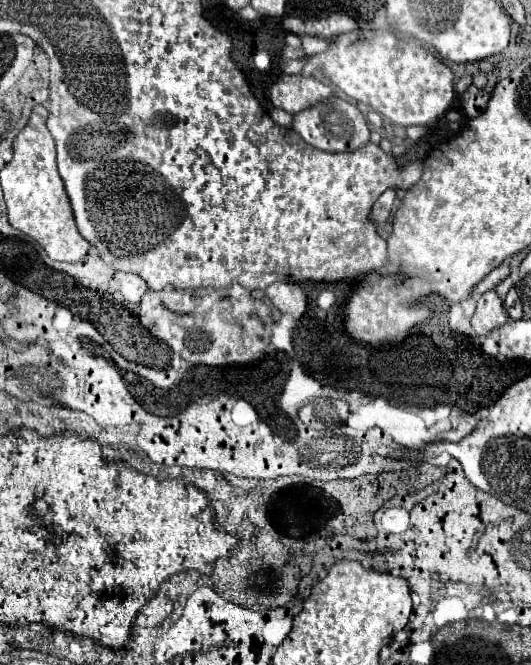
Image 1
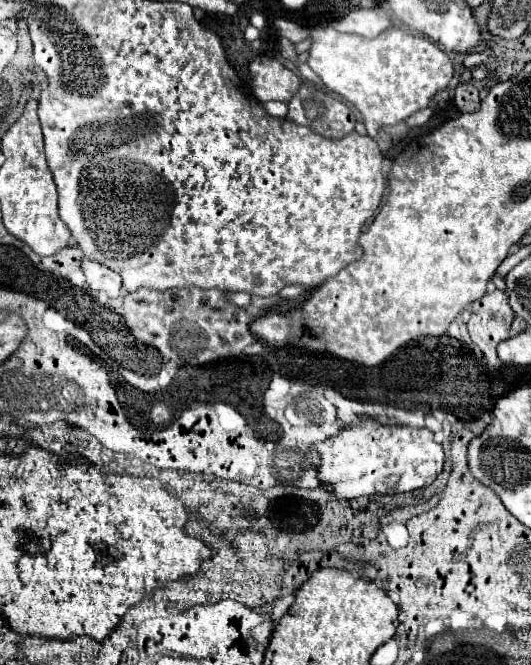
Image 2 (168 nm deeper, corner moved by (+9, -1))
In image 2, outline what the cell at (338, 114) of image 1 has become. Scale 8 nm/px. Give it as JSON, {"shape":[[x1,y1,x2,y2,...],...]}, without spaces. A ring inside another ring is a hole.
{"shape":[[303,83,289,101,287,119,297,125,309,125,315,133,329,139,341,139,355,127,355,115,339,97]]}

